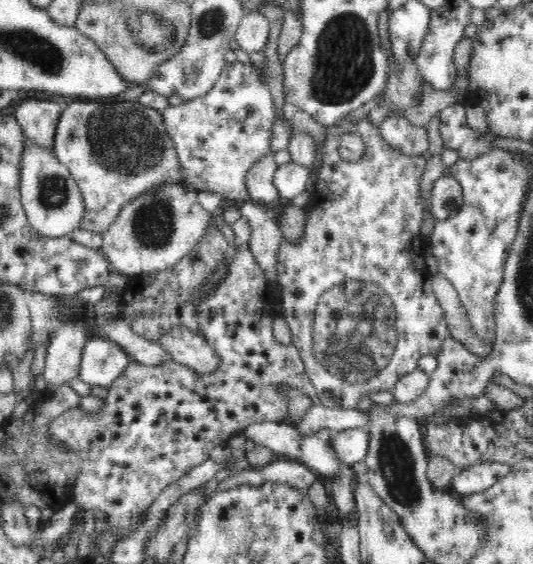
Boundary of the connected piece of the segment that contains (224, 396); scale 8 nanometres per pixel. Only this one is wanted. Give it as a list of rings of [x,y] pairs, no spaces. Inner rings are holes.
[[[242,216],[231,226],[236,252],[220,271],[217,284],[209,292],[201,292],[195,301],[199,334],[217,351],[219,368],[209,374],[199,374],[174,360],[150,366],[130,357],[125,372],[109,386],[101,411],[87,413],[79,406],[65,410],[48,424],[48,438],[55,445],[57,442],[65,444],[69,452],[75,452],[81,458],[82,470],[72,491],[75,505],[82,512],[93,509],[97,514],[107,514],[111,527],[128,529],[137,525],[143,519],[143,512],[153,505],[169,484],[208,460],[215,446],[226,446],[231,436],[243,432],[249,424],[265,420],[283,421],[289,412],[289,397],[277,388],[288,386],[300,390],[310,399],[316,396],[298,349],[292,343],[285,346],[273,337],[274,317],[262,298],[267,296],[268,282],[248,245],[251,234],[249,221]]]

